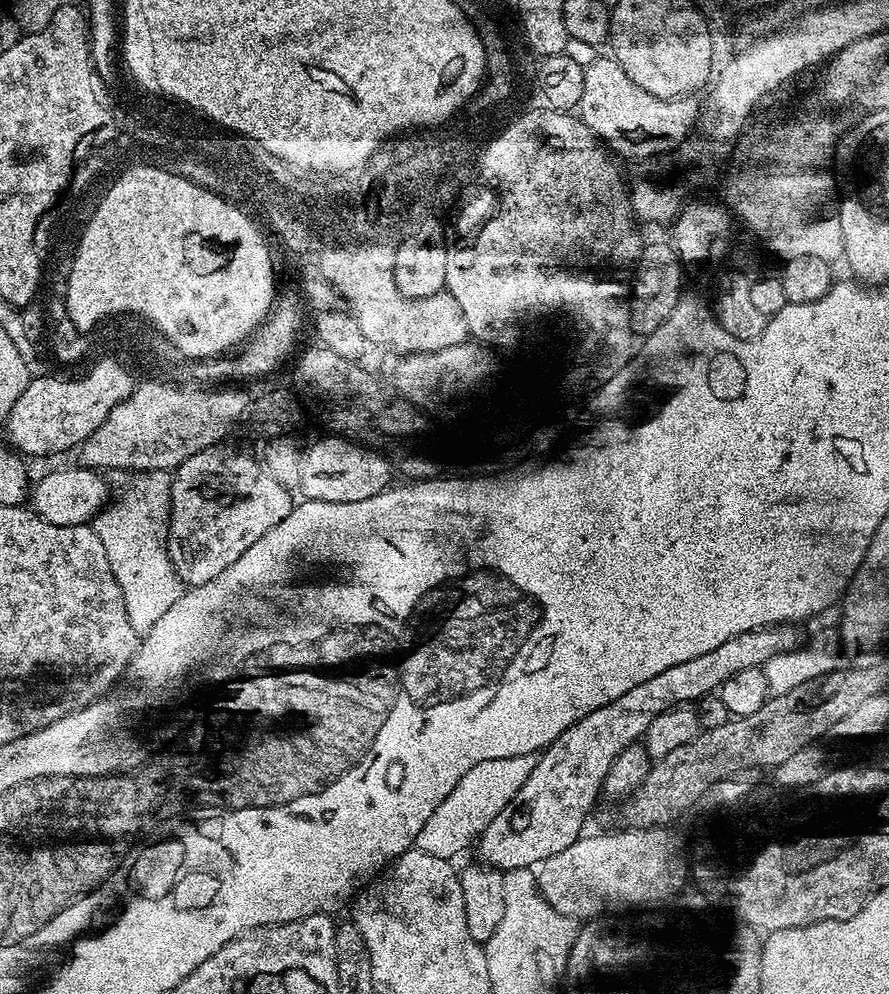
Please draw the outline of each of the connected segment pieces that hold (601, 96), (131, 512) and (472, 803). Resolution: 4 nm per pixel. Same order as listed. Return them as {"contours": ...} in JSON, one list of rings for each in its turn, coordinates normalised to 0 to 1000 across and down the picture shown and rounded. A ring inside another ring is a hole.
{"contours":[[[[672,55],[664,66],[657,68],[657,86],[655,103],[650,110],[652,121],[667,133],[672,141],[678,143],[694,158],[703,157],[706,161],[729,161],[741,159],[750,154],[759,153],[763,146],[780,136],[782,127],[790,117],[789,102],[783,102],[782,96],[764,97],[757,101],[740,99],[722,91],[722,87],[713,87],[709,82],[709,74],[700,70],[700,66],[687,55]]],[[[151,475],[143,480],[144,483],[135,491],[135,496],[129,496],[128,502],[118,507],[117,512],[112,514],[106,521],[106,530],[110,537],[110,542],[115,545],[115,550],[119,552],[119,557],[124,561],[124,573],[128,577],[128,581],[133,586],[133,590],[139,599],[142,606],[142,614],[150,623],[148,629],[155,637],[163,637],[171,633],[173,626],[178,626],[178,622],[182,622],[182,618],[187,618],[187,614],[191,614],[191,610],[196,610],[200,599],[200,585],[198,582],[198,574],[189,560],[189,522],[191,521],[191,513],[193,512],[193,479],[189,475]]],[[[579,761],[534,769],[490,812],[488,819],[484,819],[479,831],[475,831],[466,847],[467,852],[474,853],[479,859],[512,862],[513,852],[524,852],[526,841],[534,842],[543,837],[546,831],[578,803],[578,799],[583,799],[587,787],[596,783],[600,768],[598,761]]]]}

